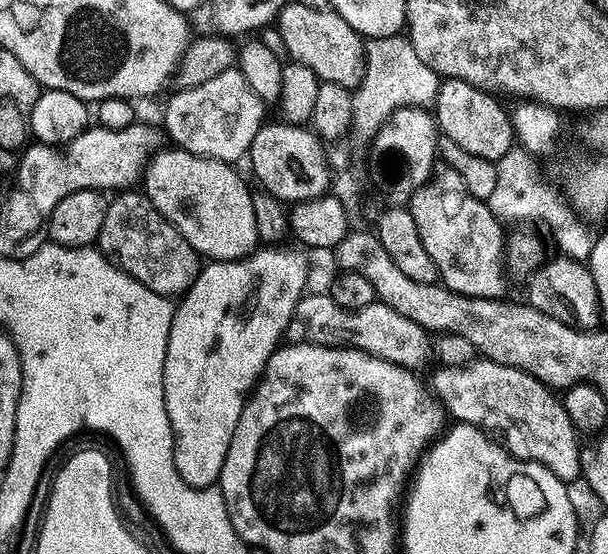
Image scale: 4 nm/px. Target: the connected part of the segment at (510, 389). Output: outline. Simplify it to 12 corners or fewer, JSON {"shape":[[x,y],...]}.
{"shape":[[484,357],[436,368],[456,422],[579,481],[580,434],[524,369]]}

